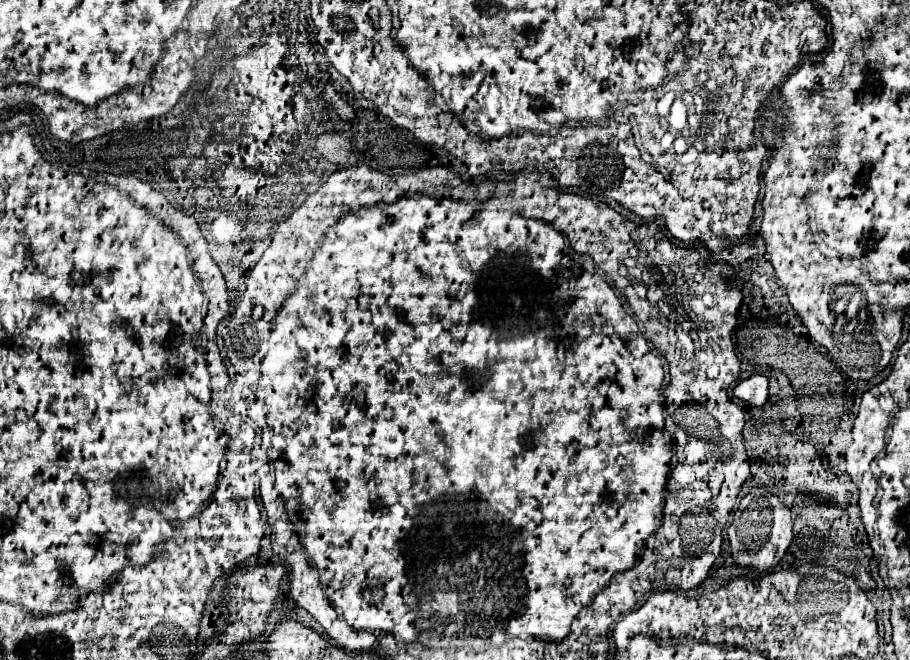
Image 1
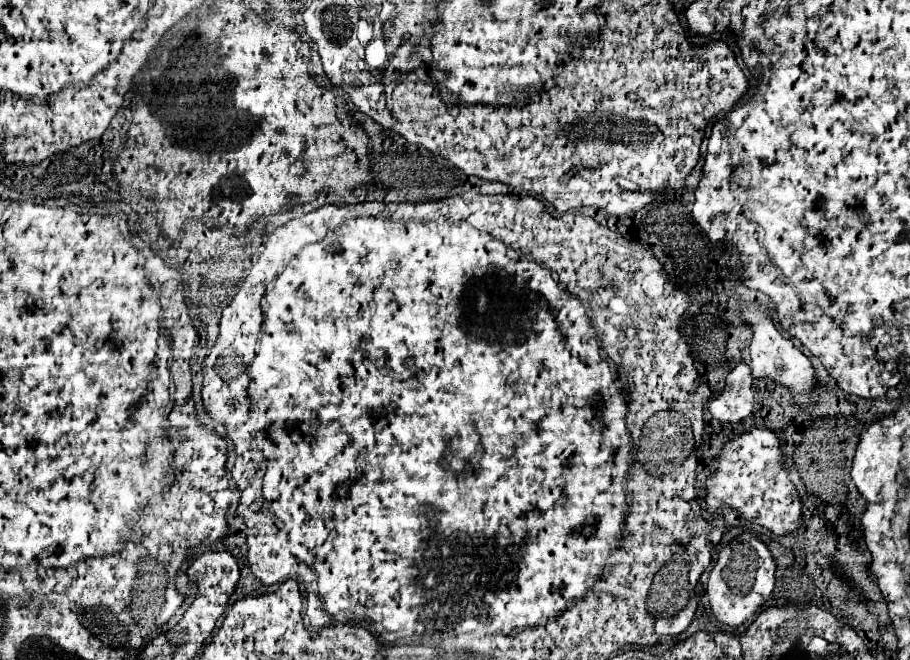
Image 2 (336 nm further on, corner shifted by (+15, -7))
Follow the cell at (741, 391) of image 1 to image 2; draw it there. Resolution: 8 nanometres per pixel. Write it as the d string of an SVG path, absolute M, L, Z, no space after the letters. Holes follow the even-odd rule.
M739 363L725 379L725 391L709 403L709 411L723 423L739 423L753 411L753 377L745 363Z

